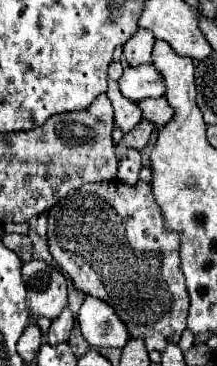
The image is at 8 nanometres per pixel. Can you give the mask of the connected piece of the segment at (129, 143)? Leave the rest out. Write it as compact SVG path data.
M142 119L140 125L136 125L136 129L128 131L122 141L120 141L115 147L115 154L118 159L124 155L124 153L129 149L136 149L136 151L142 151L150 139L150 135L156 131L156 125Z

